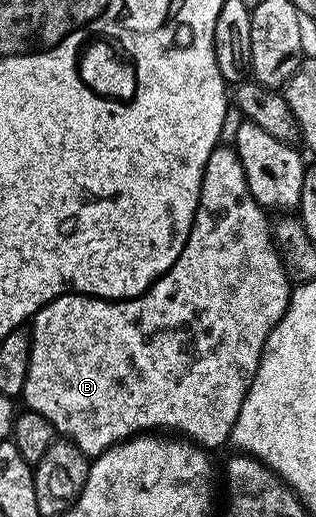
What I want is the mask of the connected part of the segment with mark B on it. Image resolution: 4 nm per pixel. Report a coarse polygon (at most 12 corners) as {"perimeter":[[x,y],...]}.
{"perimeter":[[207,161],[147,294],[31,320],[25,407],[87,457],[228,444],[291,284]]}

